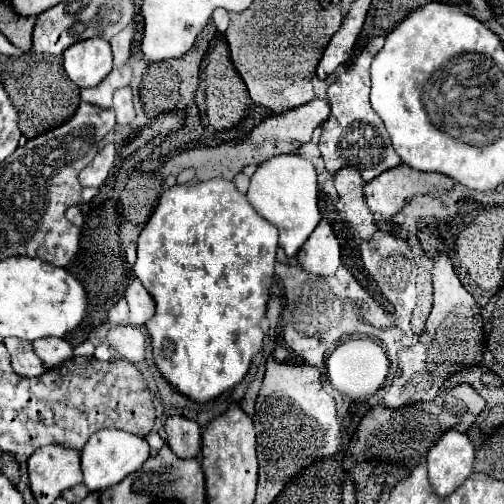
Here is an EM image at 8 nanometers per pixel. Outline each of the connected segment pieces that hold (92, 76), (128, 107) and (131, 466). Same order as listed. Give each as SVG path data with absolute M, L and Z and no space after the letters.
M103 38L75 42L63 52L63 68L79 88L97 86L111 72L111 48Z
M125 86L123 90L117 90L113 96L113 108L117 114L117 124L129 124L135 118L135 108L131 100L131 88Z
M99 430L95 432L87 444L81 450L81 470L83 470L83 484L89 488L89 492L103 492L107 486L119 484L125 476L139 470L141 464L149 458L149 444L145 438L139 438L135 434L123 432L123 430Z

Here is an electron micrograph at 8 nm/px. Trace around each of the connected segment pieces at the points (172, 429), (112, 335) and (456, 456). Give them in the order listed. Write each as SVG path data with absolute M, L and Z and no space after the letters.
M171 416L165 422L165 432L169 436L169 446L179 458L195 458L199 456L201 446L201 430L199 424L187 420L183 416Z
M113 326L107 332L109 346L129 362L145 362L147 336L133 326Z
M447 430L427 452L429 482L437 496L449 496L473 472L475 446L467 434Z

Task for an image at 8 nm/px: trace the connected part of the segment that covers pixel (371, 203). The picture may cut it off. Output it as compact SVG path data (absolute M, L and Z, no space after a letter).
M407 164L395 166L387 170L387 174L379 174L375 182L365 184L365 198L367 206L373 214L381 216L395 216L409 198L421 194L417 192L417 174L427 174L427 172L417 172Z

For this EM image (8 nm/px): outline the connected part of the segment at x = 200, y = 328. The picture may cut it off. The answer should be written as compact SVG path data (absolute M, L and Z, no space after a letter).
M213 178L213 180L205 180L205 182L193 180L193 182L187 182L187 184L175 184L173 188L163 190L155 212L151 214L149 222L145 224L145 228L139 234L137 259L133 266L133 273L141 280L141 284L145 286L145 290L153 296L155 304L157 304L155 316L145 326L147 326L147 332L151 336L155 362L157 362L161 374L165 376L165 380L169 380L173 388L191 396L197 402L207 402L207 400L217 398L225 388L233 388L235 384L239 384L243 380L243 376L249 370L251 356L255 352L259 352L261 346L263 346L263 330L259 328L259 322L265 316L265 304L269 300L269 286L271 286L274 277L276 254L277 228L273 224L269 224L267 220L263 220L255 212L255 208L247 200L247 196L241 194L231 180L221 180L221 178Z

